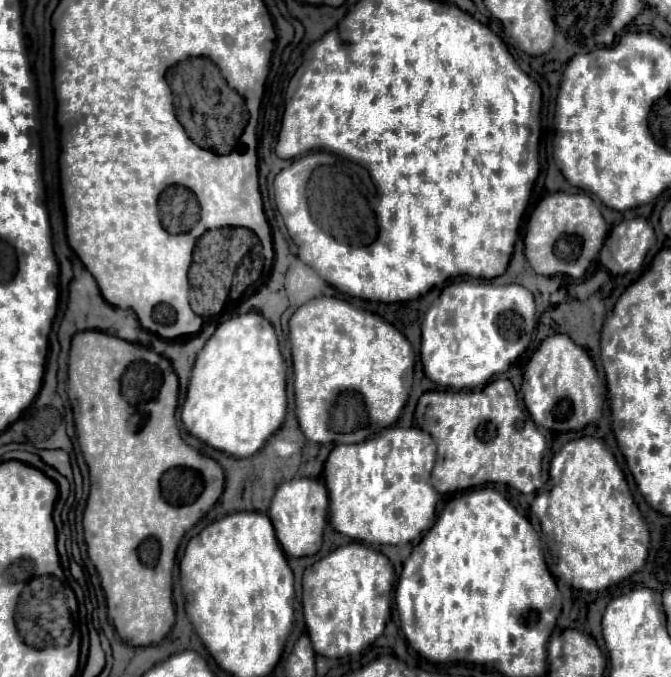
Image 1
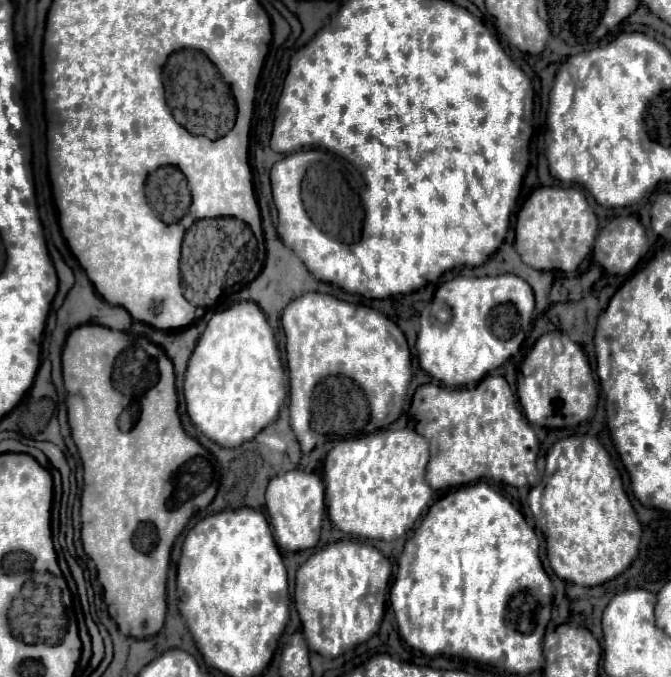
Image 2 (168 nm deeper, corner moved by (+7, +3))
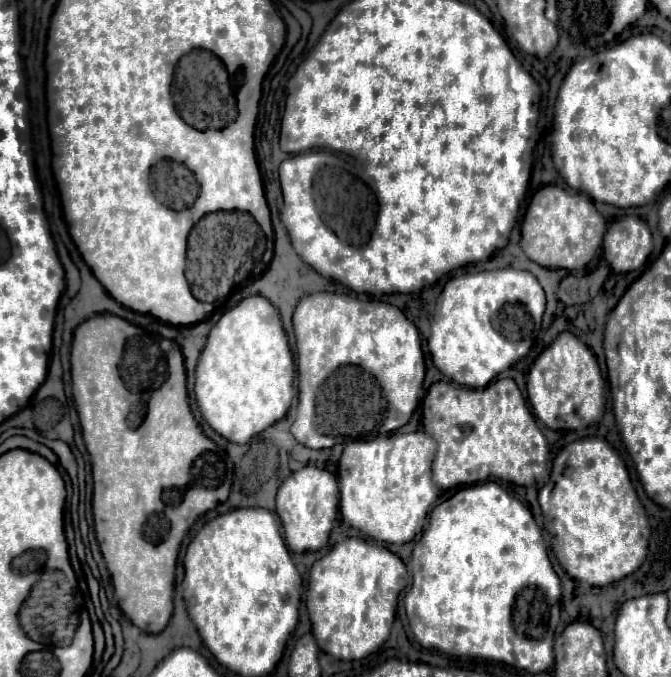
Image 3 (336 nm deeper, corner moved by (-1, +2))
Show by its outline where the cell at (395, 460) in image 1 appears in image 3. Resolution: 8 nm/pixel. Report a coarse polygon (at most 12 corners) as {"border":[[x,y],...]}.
{"border":[[423,430],[345,444],[343,520],[411,542],[439,488]]}

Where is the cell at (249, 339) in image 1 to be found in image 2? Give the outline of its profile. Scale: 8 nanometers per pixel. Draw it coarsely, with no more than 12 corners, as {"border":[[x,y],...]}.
{"border":[[253,301],[189,359],[191,423],[225,449],[277,419],[283,367]]}

